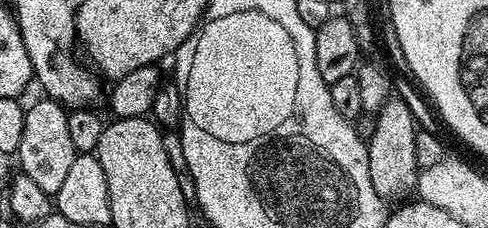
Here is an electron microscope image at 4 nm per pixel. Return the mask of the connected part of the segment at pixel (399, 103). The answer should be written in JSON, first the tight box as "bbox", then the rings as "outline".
{"bbox":[367,96,419,202],"outline":[[[399,96],[389,97],[374,120],[376,122],[367,143],[371,185],[386,202],[405,201],[415,191],[419,176],[415,144],[418,125],[410,108]]]}

